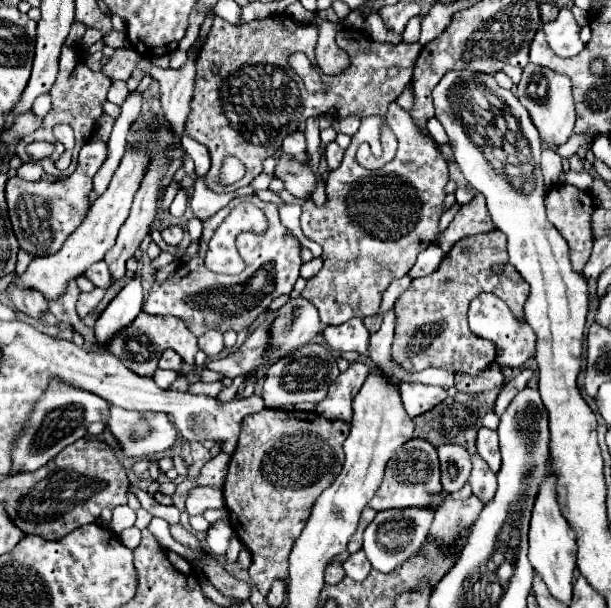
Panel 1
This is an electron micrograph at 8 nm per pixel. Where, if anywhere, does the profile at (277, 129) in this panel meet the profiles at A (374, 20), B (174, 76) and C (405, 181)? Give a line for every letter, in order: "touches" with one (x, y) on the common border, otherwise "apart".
A: touches (377, 40)
B: touches (191, 96)
C: touches (393, 133)

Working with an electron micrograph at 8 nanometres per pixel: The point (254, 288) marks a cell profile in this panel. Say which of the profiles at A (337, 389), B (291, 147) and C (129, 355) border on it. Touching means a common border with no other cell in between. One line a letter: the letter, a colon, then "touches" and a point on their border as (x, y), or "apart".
A: apart
B: apart
C: touches (175, 317)

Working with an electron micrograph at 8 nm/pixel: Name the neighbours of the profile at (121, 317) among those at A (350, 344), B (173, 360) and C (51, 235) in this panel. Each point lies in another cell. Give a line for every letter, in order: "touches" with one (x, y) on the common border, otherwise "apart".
A: apart
B: apart
C: apart

